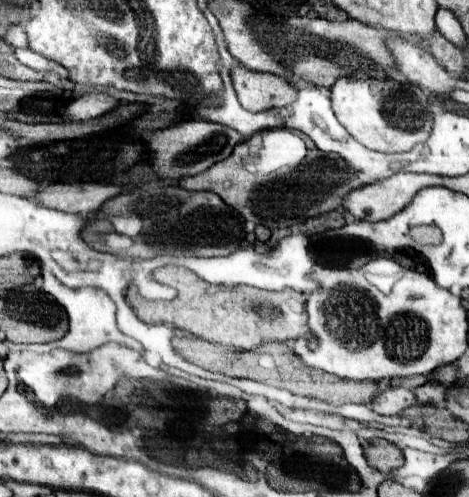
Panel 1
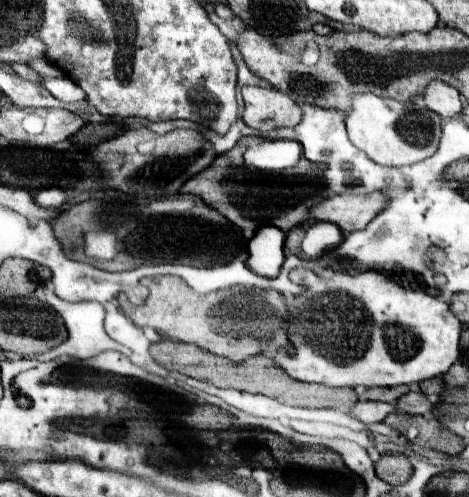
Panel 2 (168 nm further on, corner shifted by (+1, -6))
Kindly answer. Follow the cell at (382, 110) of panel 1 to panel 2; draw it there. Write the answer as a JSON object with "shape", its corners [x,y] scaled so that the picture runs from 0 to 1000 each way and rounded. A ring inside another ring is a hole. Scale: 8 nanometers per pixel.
{"shape":[[[757,189],[748,197],[736,258],[753,294],[812,334],[864,334],[906,322],[932,302],[940,278],[940,237],[906,217],[898,201],[851,205],[800,189]]]}

